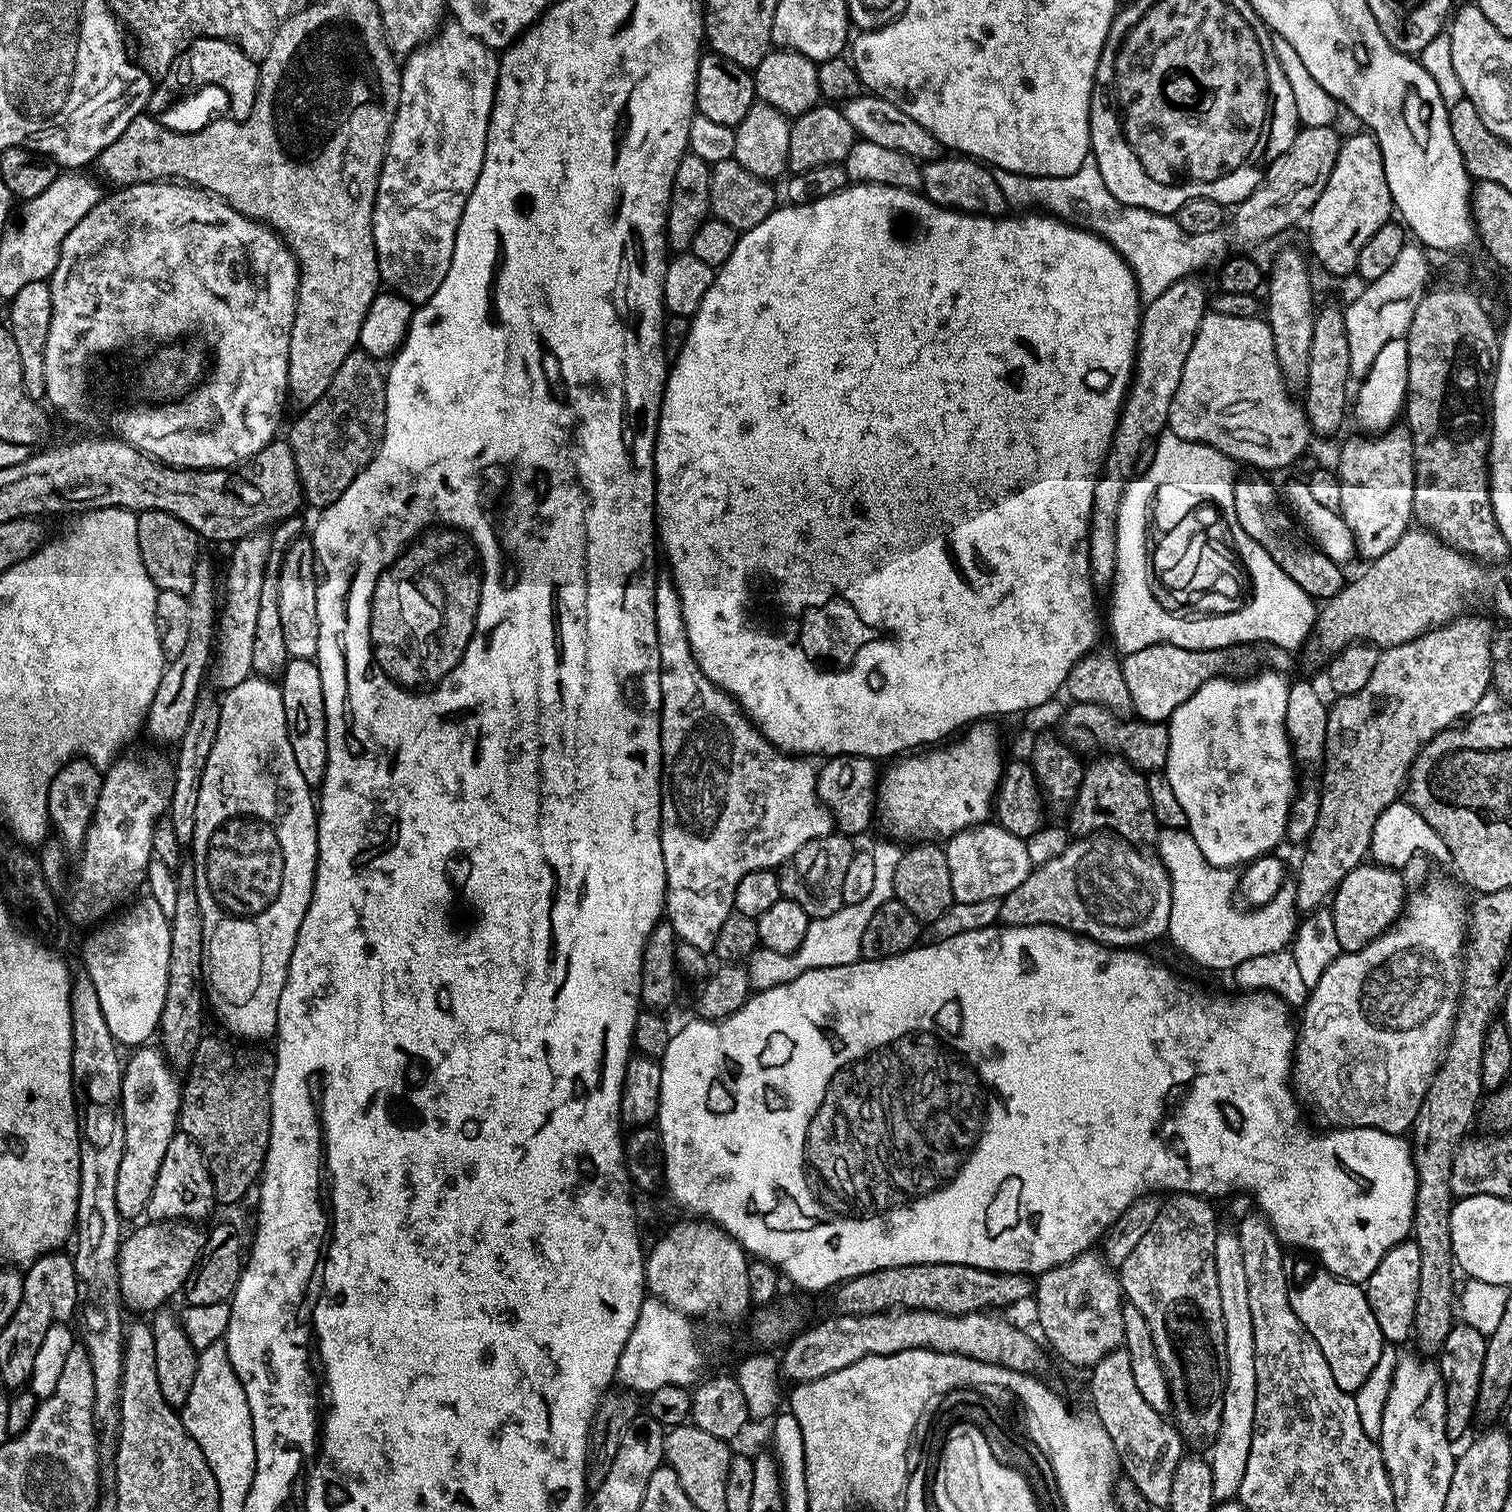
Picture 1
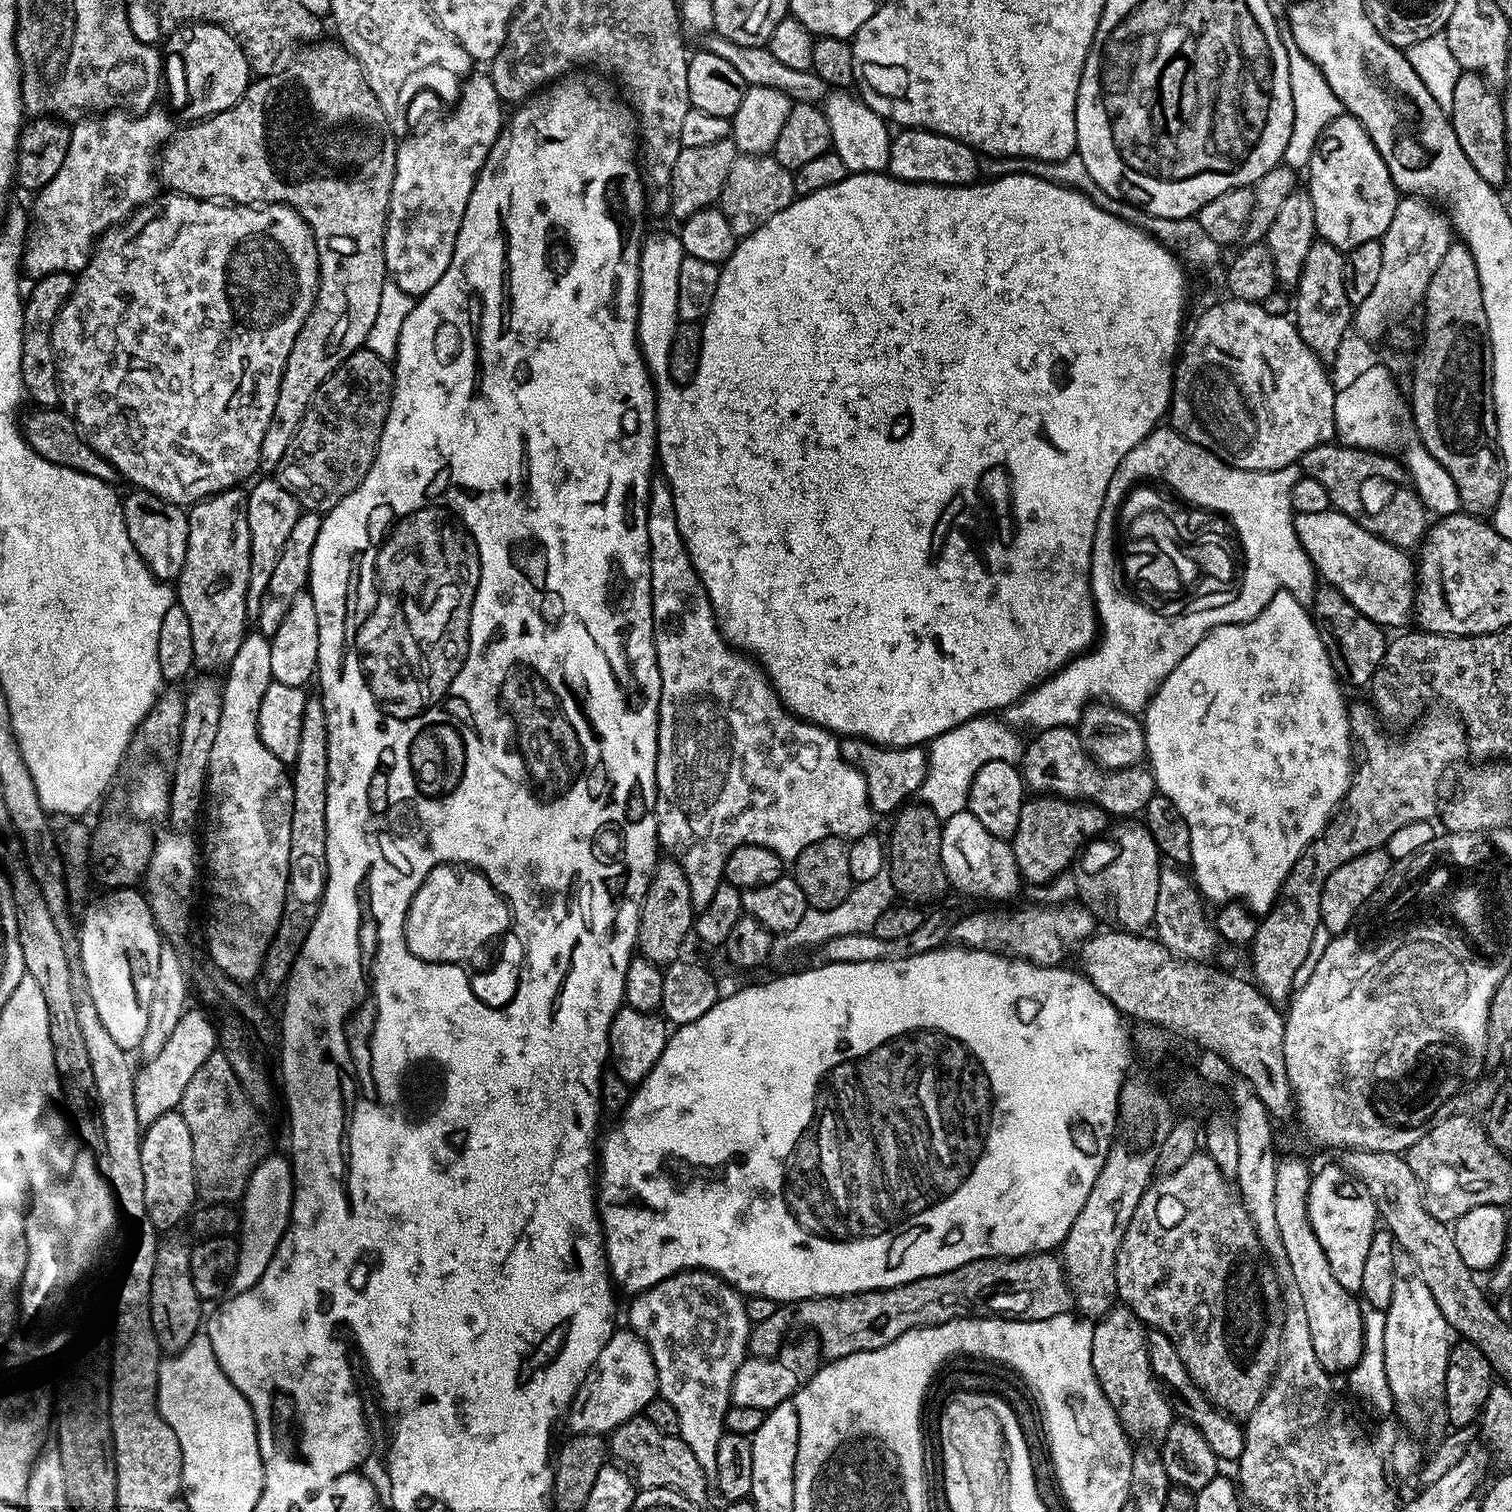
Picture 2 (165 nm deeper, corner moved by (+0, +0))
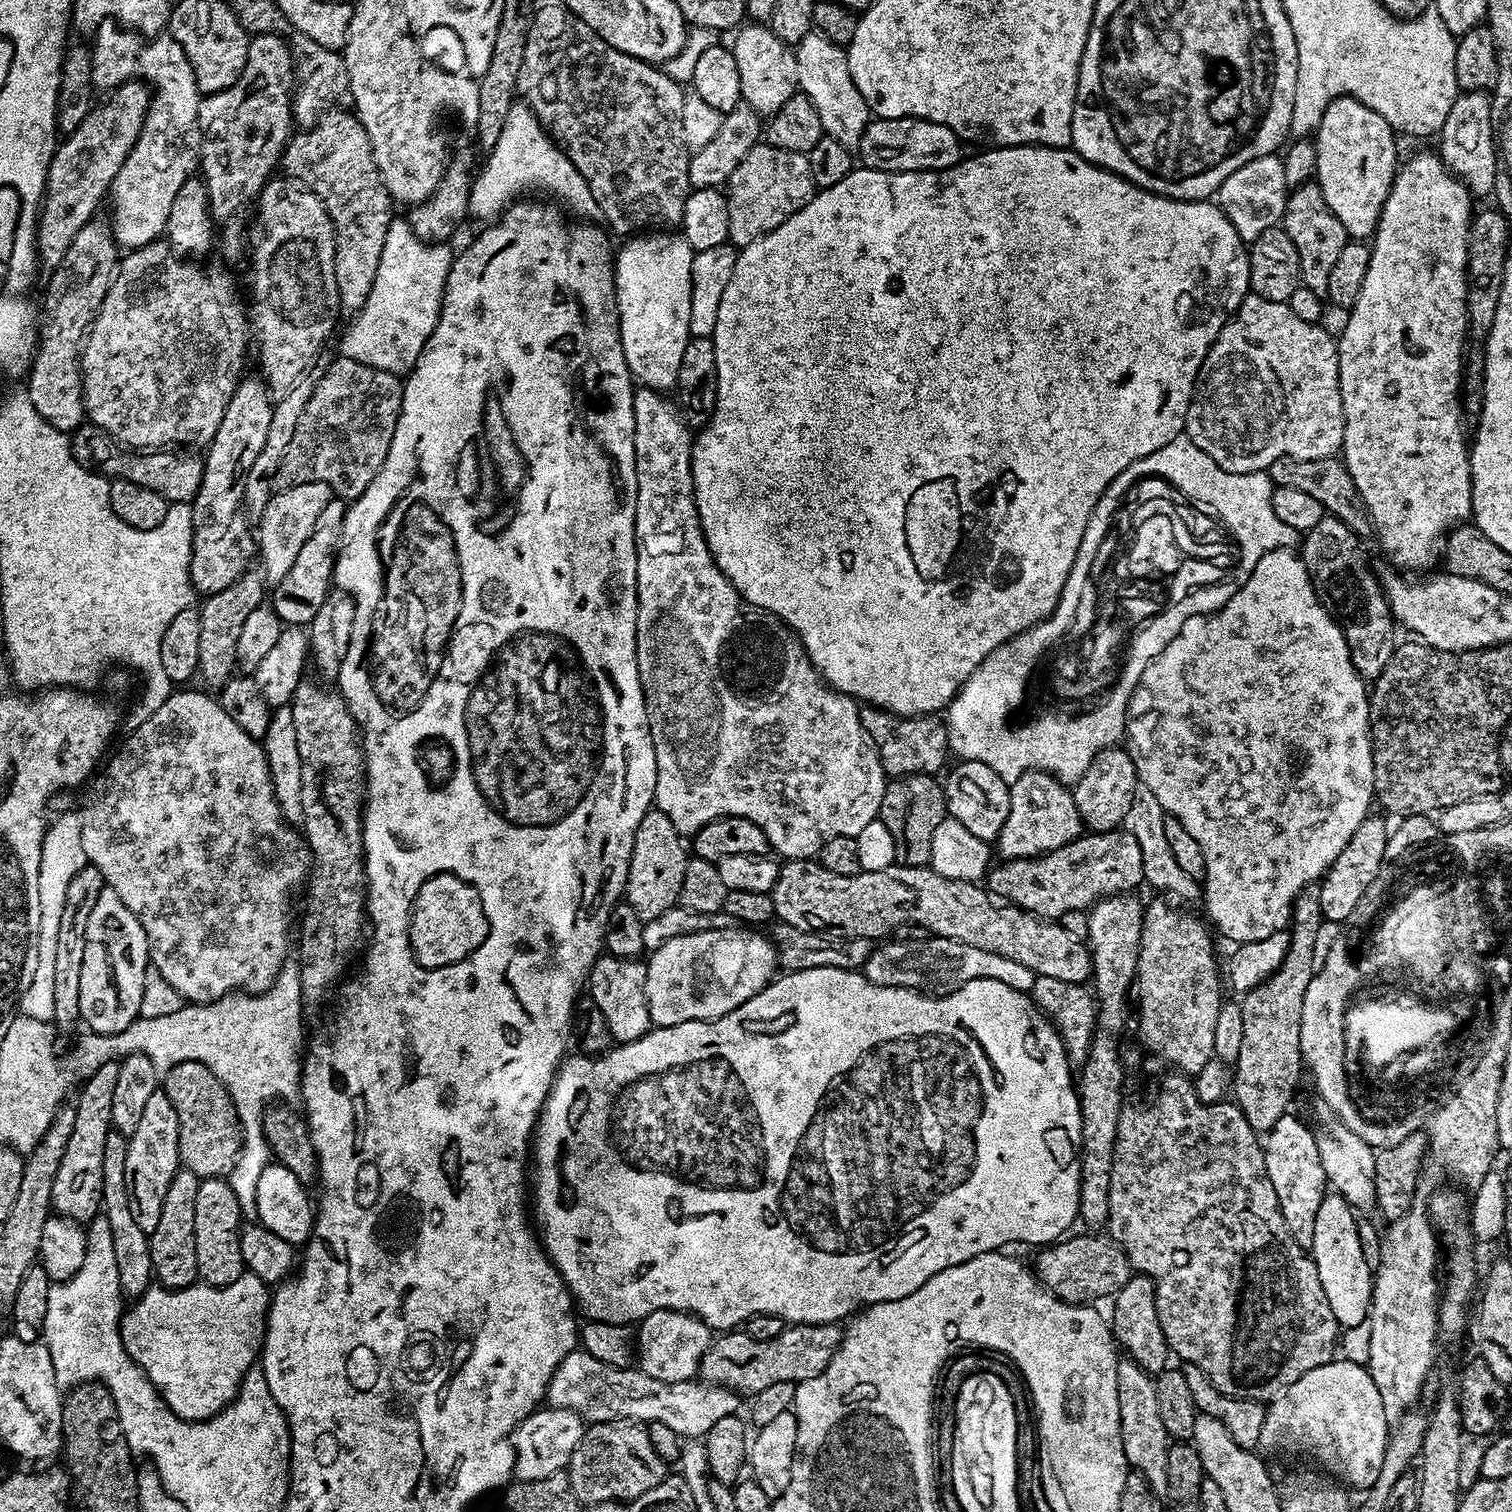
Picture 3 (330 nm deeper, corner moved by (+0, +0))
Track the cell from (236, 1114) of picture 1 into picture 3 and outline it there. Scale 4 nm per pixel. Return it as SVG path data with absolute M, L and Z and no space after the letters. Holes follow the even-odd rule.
M184 1061L178 1062L170 1071L163 1073L162 1091L170 1098L174 1114L178 1114L178 1150L181 1165L190 1169L201 1180L227 1177L240 1156L242 1139L239 1114L236 1113L235 1104L226 1086L202 1062Z

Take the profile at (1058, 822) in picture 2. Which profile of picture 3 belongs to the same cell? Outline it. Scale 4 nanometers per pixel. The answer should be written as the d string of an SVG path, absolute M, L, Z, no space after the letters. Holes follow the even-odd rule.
M1126 830L1088 832L1058 850L1045 852L1043 856L1027 860L1004 860L1000 862L1000 865L998 864L989 871L986 877L986 887L993 897L1045 918L1064 918L1060 916L1066 915L1067 912L1082 911L1083 913L1105 896L1132 894L1137 891L1136 887L1144 884L1142 849L1138 847L1138 838L1134 838L1134 834Z

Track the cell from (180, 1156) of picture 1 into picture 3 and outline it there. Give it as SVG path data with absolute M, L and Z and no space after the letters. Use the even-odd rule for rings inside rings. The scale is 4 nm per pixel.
M162 1090L150 1094L138 1126L128 1136L126 1150L126 1194L130 1198L130 1214L144 1232L151 1234L158 1227L166 1190L181 1167L178 1150L178 1114L170 1106L170 1098Z

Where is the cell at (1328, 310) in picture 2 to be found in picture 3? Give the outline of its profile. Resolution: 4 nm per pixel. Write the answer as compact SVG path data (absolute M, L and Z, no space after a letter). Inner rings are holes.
M1309 182L1289 191L1282 227L1286 234L1290 234L1290 242L1294 242L1298 250L1301 285L1314 290L1314 294L1327 297L1334 262L1350 243L1350 237L1346 226L1342 226L1342 222L1334 218L1330 206L1326 206L1326 198L1322 198L1319 184Z

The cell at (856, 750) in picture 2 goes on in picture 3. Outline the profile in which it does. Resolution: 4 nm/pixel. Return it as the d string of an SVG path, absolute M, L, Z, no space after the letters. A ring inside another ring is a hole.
M864 706L860 709L860 721L862 730L880 755L880 765L884 768L885 777L895 778L910 774L936 776L940 771L945 771L944 763L950 757L948 725L939 715L896 716L884 708Z

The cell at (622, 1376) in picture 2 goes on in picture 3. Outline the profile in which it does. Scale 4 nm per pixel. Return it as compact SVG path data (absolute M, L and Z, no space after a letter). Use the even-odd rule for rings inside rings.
M541 1406L530 1413L510 1437L512 1449L516 1451L515 1479L523 1482L550 1478L550 1474L565 1471L578 1442L582 1442L585 1427L586 1421L569 1408Z

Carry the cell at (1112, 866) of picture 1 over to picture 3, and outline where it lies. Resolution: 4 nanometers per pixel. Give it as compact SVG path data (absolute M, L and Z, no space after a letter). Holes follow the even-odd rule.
M929 935L926 940L893 939L891 942L881 943L873 947L862 971L866 979L878 986L913 988L918 993L936 996L947 996L955 988L961 988L966 982L978 978L994 978L998 982L1006 982L1006 986L1014 990L1031 993L1037 978L1034 970L1002 954L978 950L978 946L966 946L957 940L934 935Z

